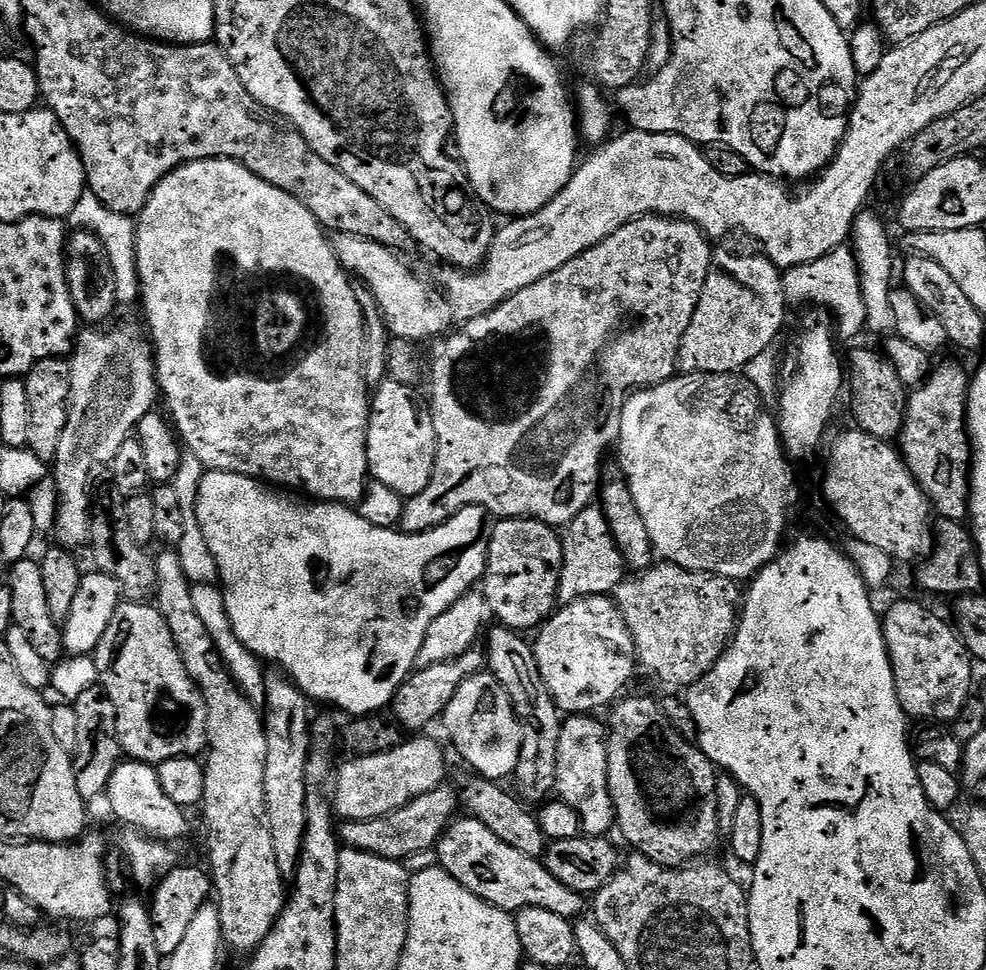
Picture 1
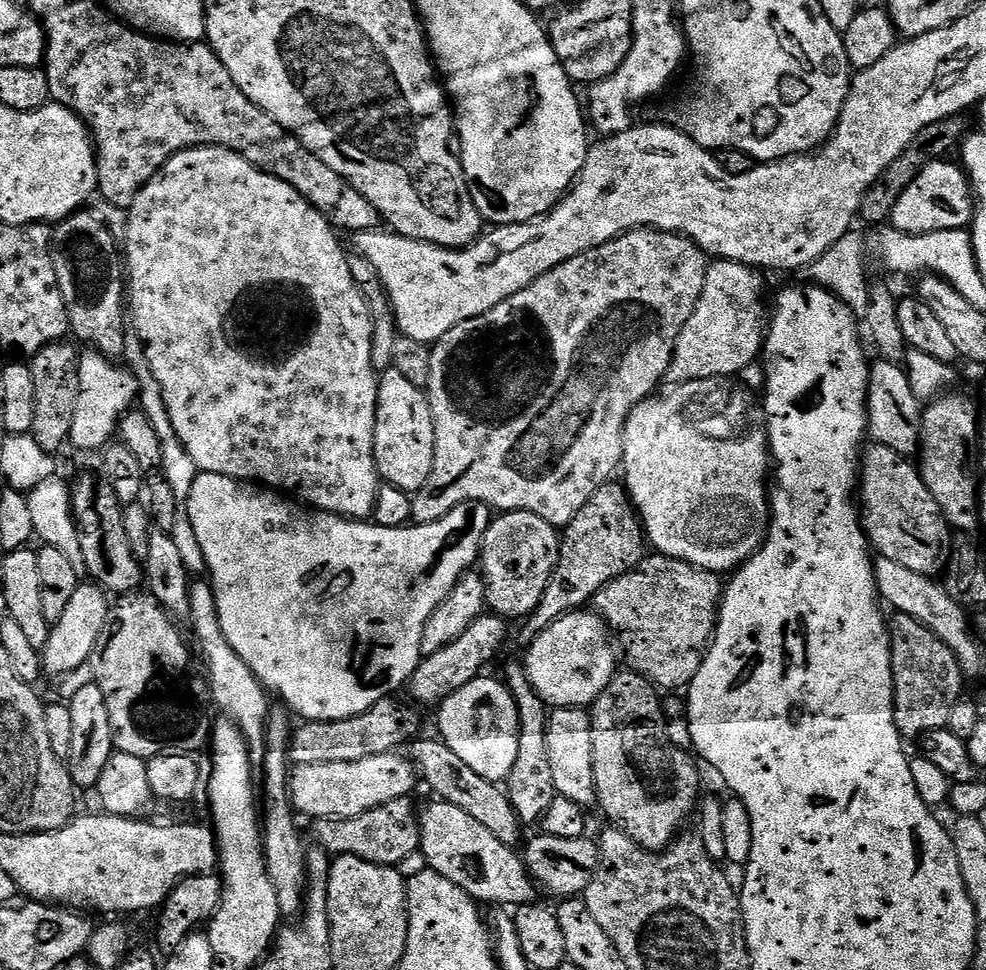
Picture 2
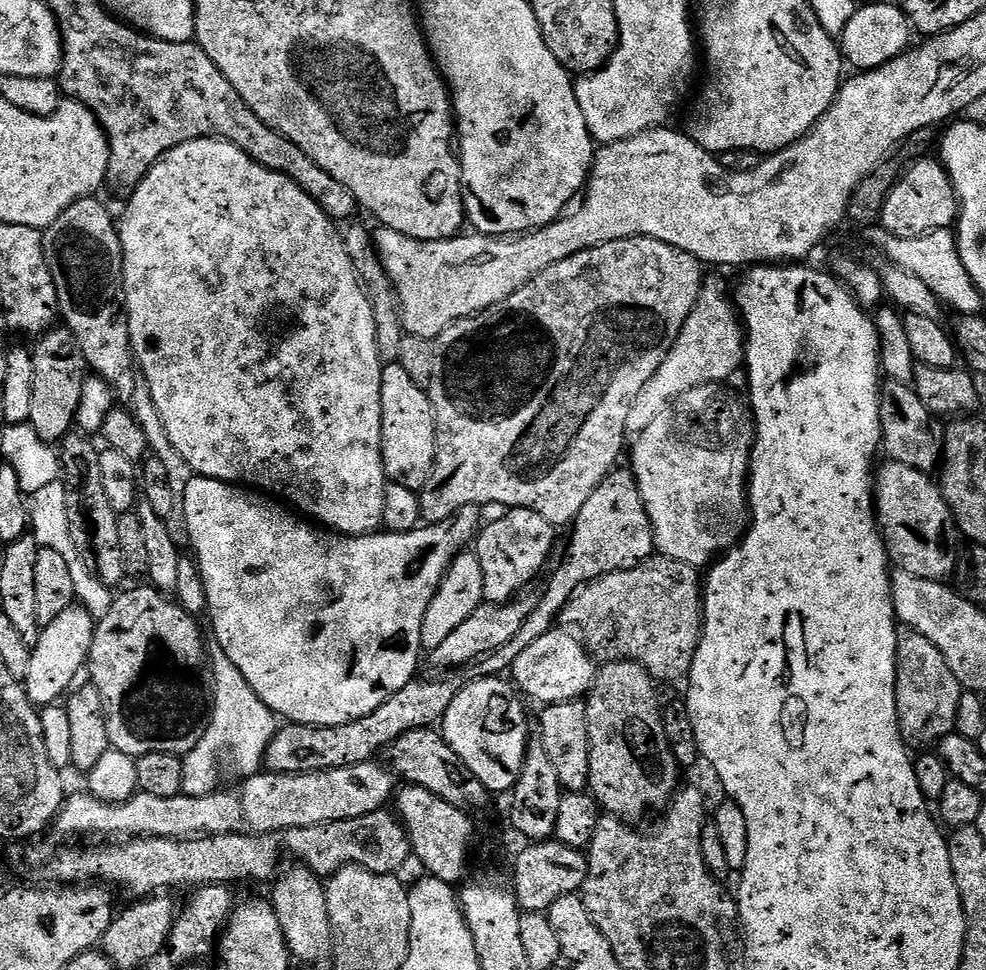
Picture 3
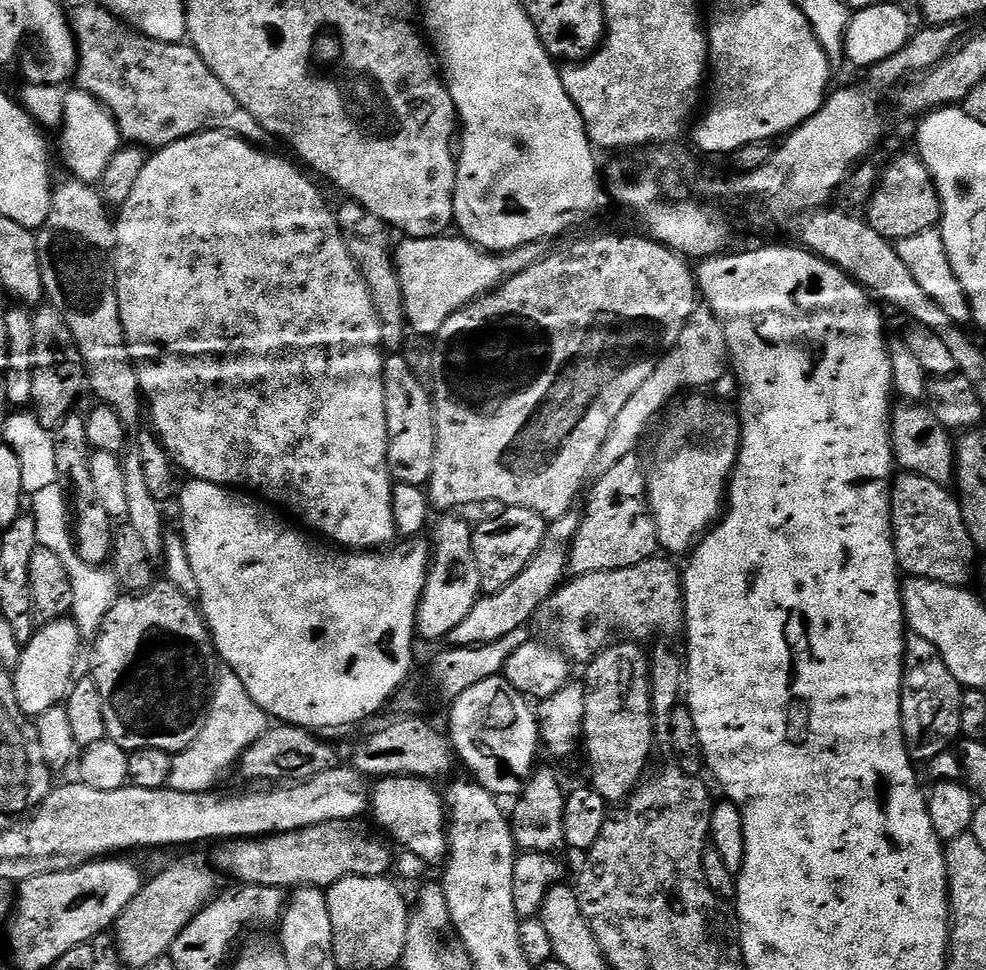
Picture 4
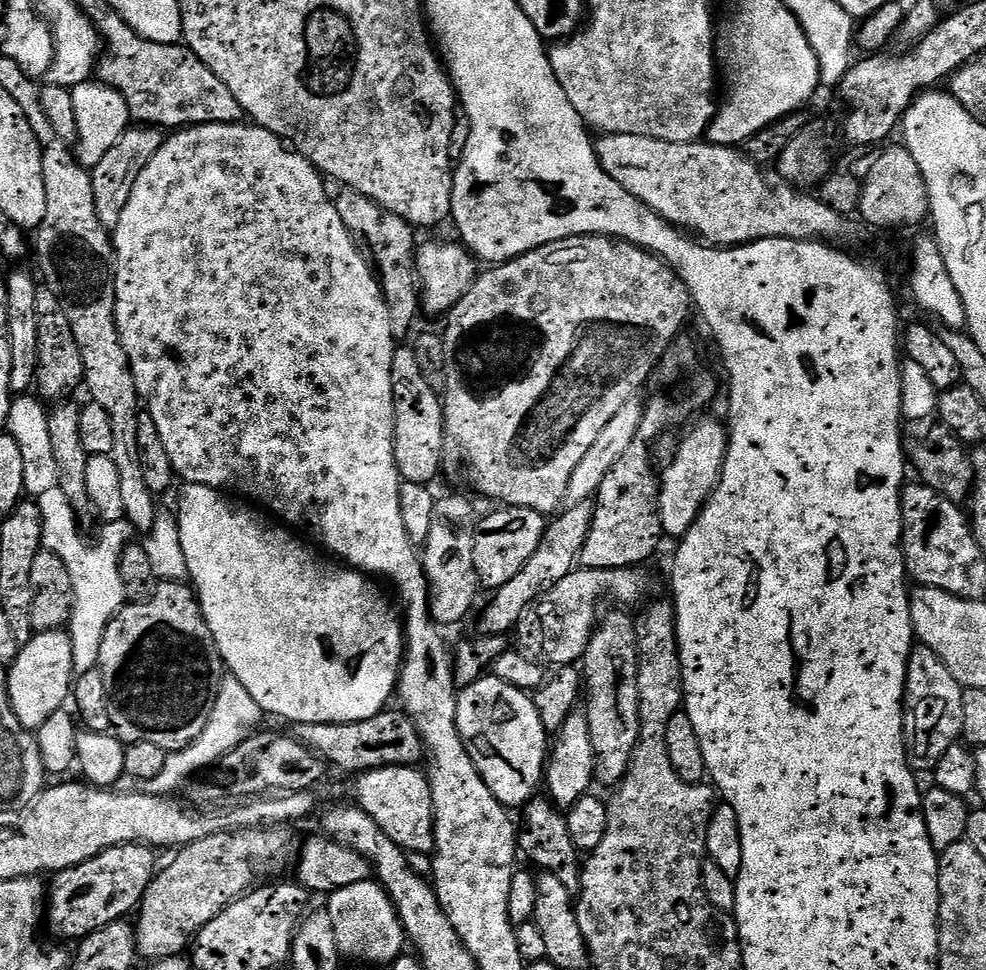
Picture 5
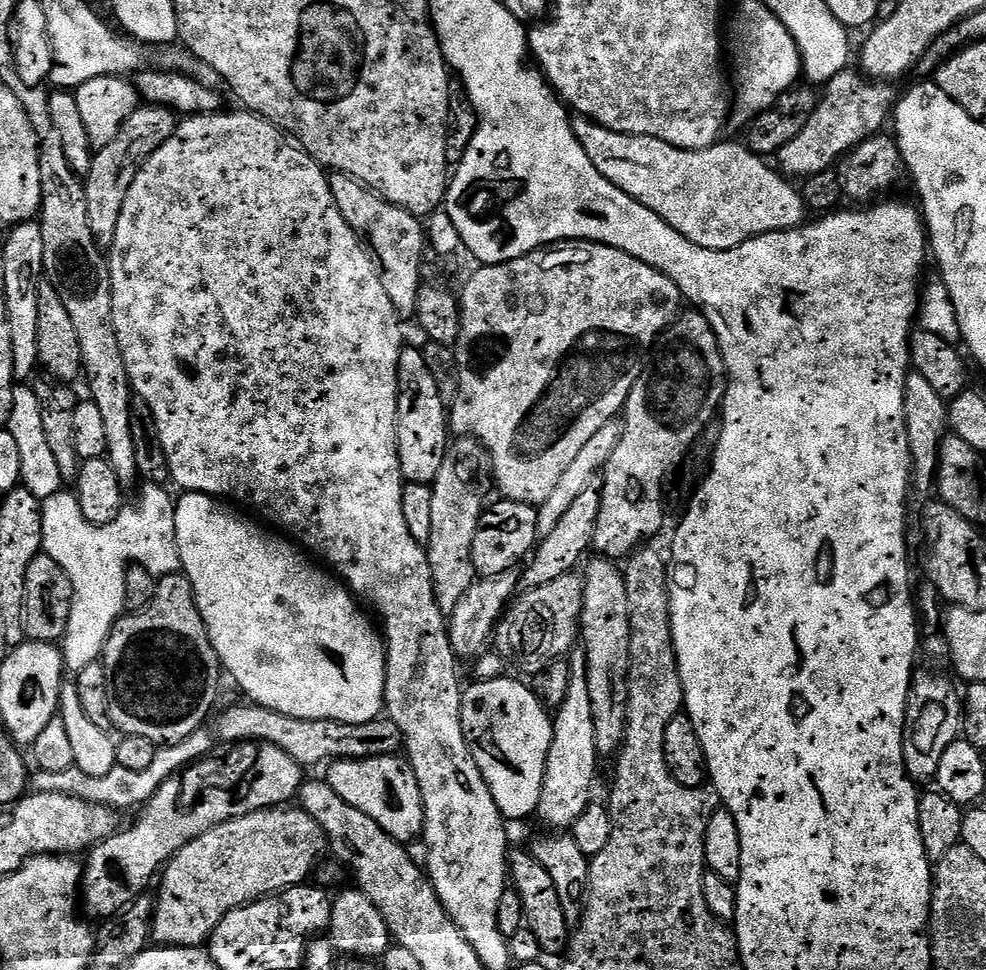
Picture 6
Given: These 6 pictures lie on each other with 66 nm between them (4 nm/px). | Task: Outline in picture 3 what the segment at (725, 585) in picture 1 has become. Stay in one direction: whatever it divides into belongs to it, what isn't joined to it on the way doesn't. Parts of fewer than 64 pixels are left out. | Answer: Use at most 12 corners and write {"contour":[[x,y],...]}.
{"contour":[[654,554],[576,593],[563,623],[593,657],[683,681],[702,572]]}

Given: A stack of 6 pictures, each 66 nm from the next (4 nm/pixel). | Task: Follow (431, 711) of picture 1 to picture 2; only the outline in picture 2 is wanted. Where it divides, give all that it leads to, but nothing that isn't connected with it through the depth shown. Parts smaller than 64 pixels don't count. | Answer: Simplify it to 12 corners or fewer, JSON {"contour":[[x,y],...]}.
{"contour":[[485,614],[410,681],[417,705],[481,679],[504,648],[509,621]]}

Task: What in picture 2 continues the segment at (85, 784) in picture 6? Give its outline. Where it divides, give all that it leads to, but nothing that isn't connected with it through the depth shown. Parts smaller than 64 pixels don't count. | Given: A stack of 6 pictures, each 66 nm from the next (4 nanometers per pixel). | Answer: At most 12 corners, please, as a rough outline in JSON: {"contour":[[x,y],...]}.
{"contour":[[209,583],[190,623],[215,705],[240,726],[253,763],[266,751],[267,689],[222,634]]}

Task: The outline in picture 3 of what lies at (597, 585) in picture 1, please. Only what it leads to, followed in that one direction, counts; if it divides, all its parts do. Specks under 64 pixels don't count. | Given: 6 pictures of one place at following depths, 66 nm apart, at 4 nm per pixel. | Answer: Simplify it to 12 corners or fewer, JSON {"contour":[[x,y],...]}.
{"contour":[[620,466],[586,498],[522,630],[471,665],[500,678],[580,589],[654,555],[636,476]]}

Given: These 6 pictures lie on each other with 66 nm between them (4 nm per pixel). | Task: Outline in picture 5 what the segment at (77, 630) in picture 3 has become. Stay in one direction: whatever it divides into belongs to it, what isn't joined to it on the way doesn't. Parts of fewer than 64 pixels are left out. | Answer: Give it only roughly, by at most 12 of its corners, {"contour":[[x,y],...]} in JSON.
{"contour":[[36,632],[8,668],[24,728],[69,703],[72,637]]}

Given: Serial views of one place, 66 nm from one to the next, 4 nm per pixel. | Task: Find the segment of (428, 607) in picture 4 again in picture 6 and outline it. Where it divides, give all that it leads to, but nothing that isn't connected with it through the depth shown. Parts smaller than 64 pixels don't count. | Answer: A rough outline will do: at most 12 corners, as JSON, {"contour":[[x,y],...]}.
{"contour":[[449,443],[430,485],[426,551],[451,614],[478,579],[472,547],[492,460]]}

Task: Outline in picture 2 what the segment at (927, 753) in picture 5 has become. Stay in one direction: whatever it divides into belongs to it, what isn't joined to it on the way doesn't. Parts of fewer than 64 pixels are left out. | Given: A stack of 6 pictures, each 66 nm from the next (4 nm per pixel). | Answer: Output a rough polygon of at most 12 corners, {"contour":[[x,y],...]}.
{"contour":[[912,616],[890,628],[896,723],[948,727],[966,677],[950,646]]}

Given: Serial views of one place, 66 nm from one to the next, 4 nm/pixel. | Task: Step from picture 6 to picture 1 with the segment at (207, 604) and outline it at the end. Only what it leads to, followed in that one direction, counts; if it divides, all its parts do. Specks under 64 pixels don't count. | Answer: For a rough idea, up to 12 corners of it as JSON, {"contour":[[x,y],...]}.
{"contour":[[205,471],[238,642],[379,713],[483,581],[490,514],[370,526]]}

